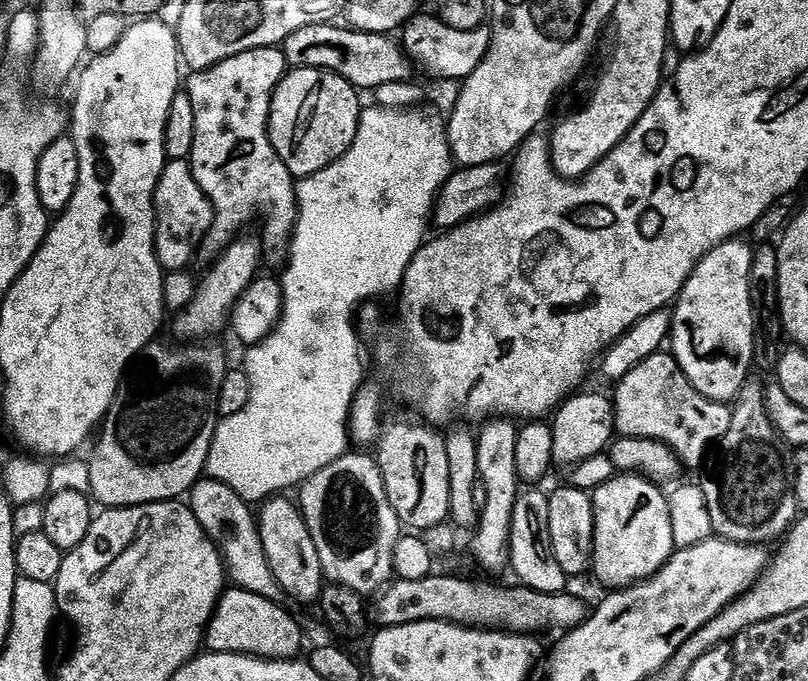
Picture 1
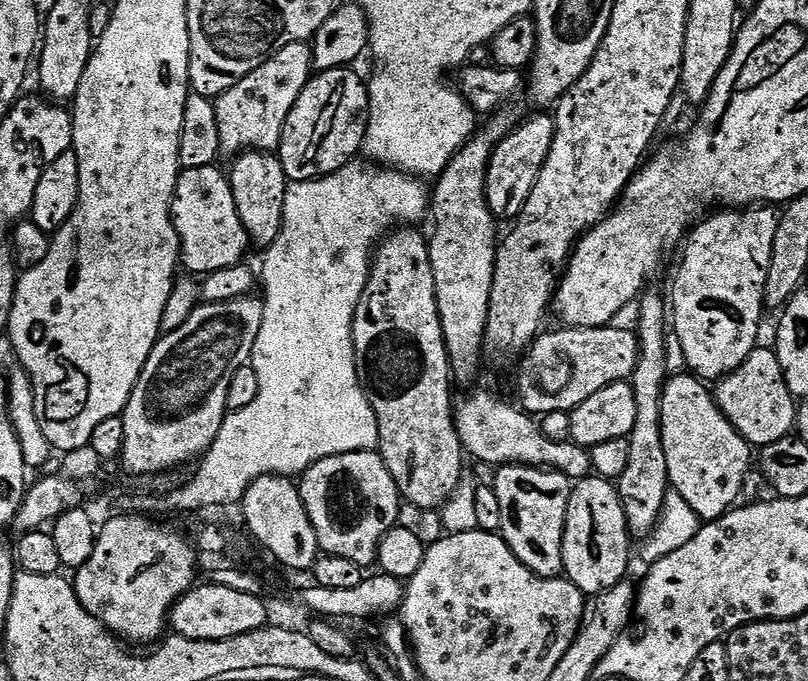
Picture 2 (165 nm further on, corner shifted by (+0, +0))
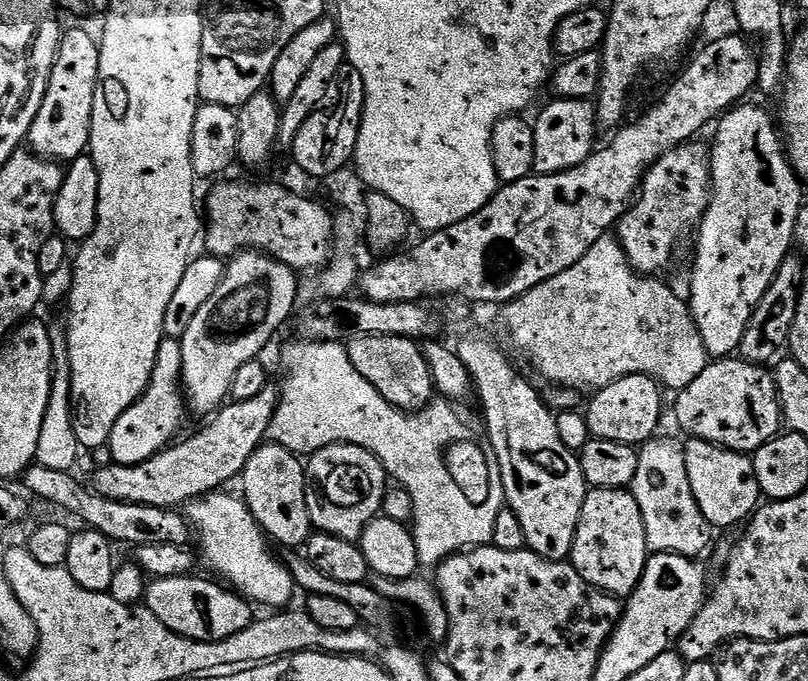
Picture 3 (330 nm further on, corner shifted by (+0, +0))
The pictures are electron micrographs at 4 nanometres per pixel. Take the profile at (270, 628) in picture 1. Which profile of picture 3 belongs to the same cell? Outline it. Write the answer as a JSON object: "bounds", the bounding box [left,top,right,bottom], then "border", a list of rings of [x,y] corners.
{"bounds":[143,574,254,642],"border":[[[197,574],[178,578],[153,579],[147,585],[143,603],[174,634],[182,638],[196,639],[198,642],[225,640],[254,623],[253,605],[239,592],[223,583],[215,584],[212,580],[203,580]]]}

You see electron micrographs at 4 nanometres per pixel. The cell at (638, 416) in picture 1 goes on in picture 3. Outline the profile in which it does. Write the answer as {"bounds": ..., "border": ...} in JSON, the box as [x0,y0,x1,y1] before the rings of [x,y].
{"bounds":[683,439,762,529],"border":[[[689,439],[683,445],[686,458],[686,478],[690,478],[690,490],[694,490],[694,502],[698,502],[698,510],[711,524],[713,529],[732,528],[735,524],[743,525],[761,507],[762,493],[758,486],[758,478],[754,474],[751,455],[734,452],[731,448],[722,448],[718,444],[711,444],[705,440]]]}

